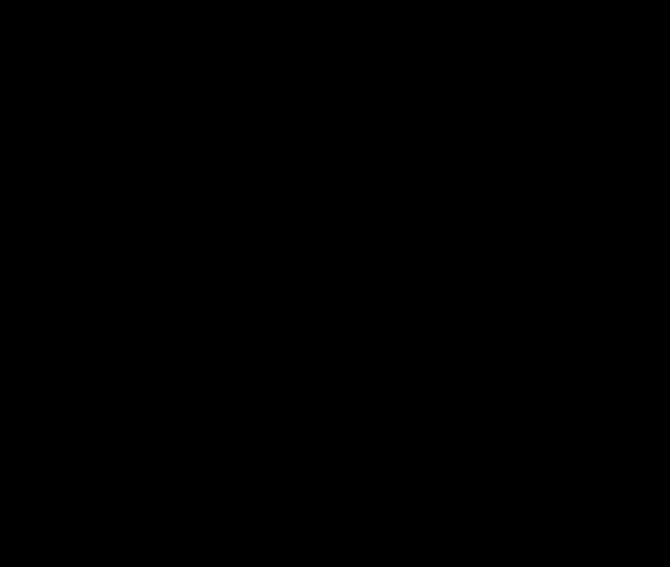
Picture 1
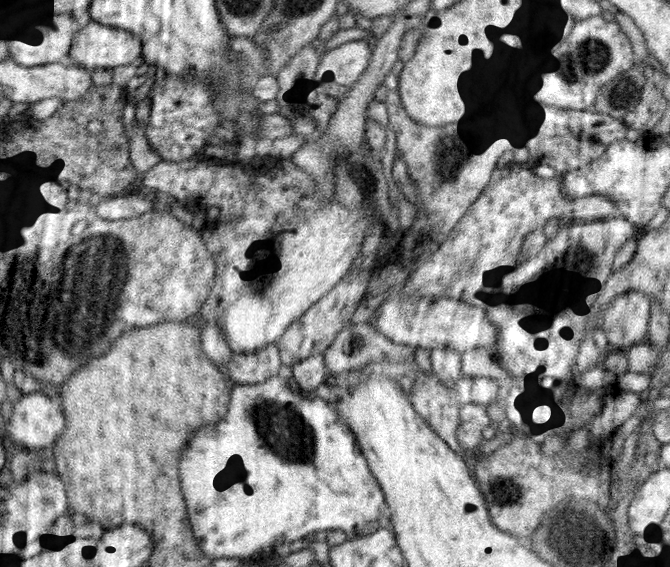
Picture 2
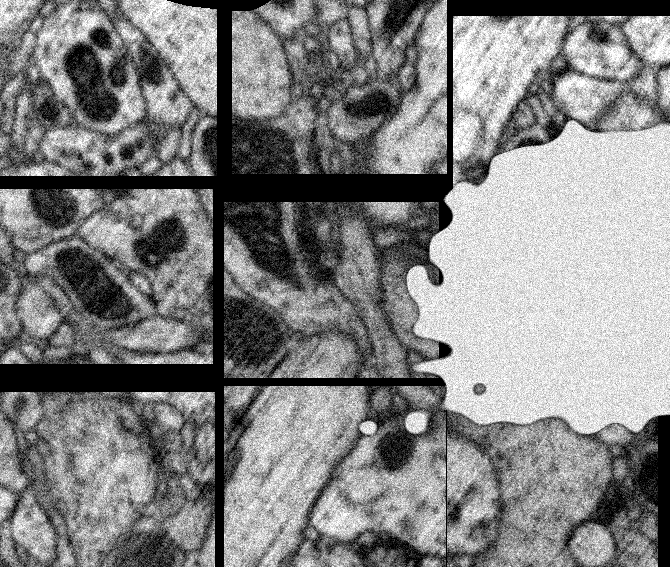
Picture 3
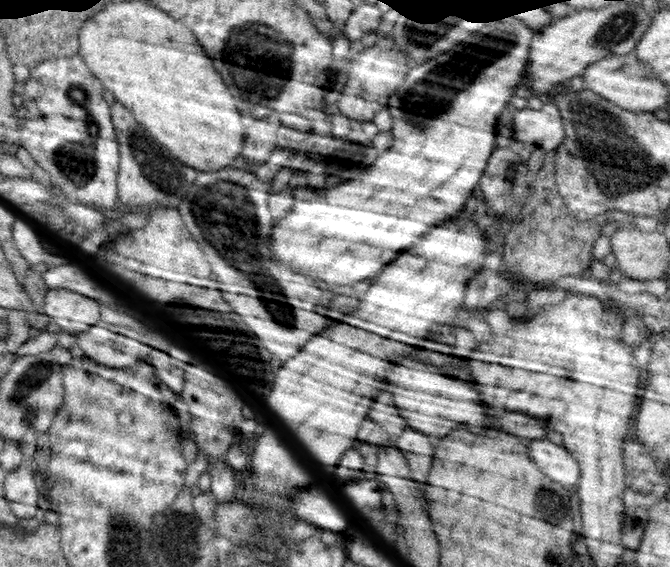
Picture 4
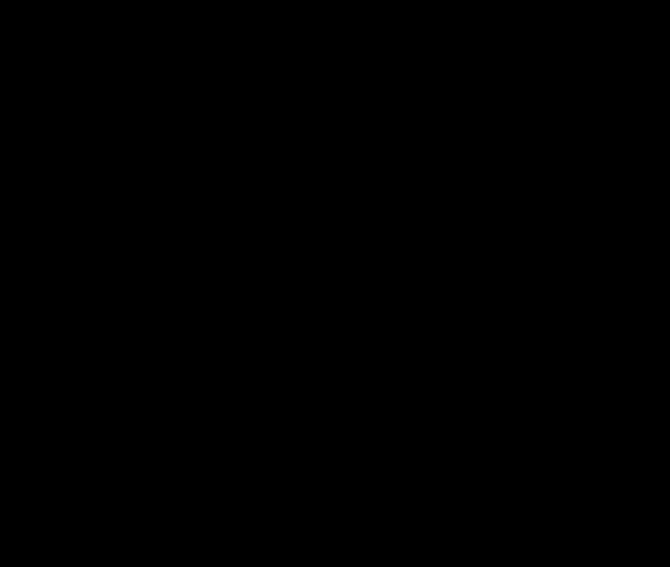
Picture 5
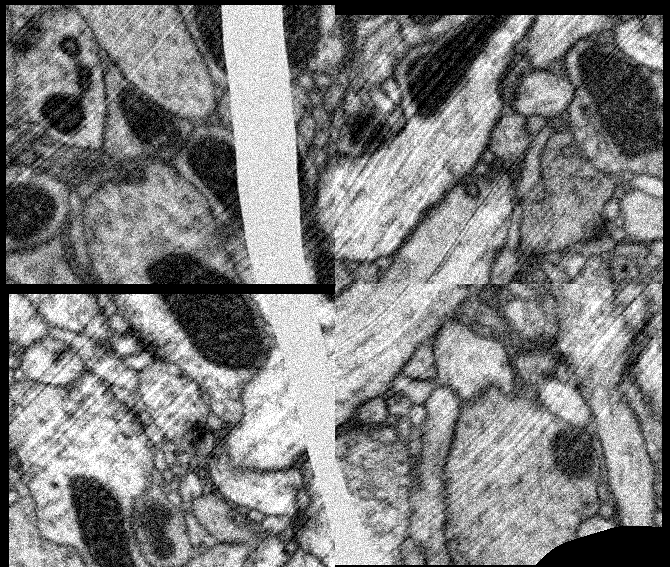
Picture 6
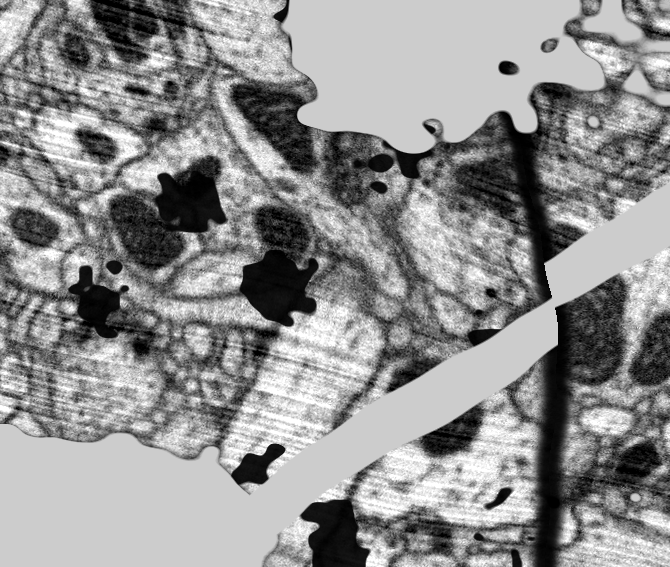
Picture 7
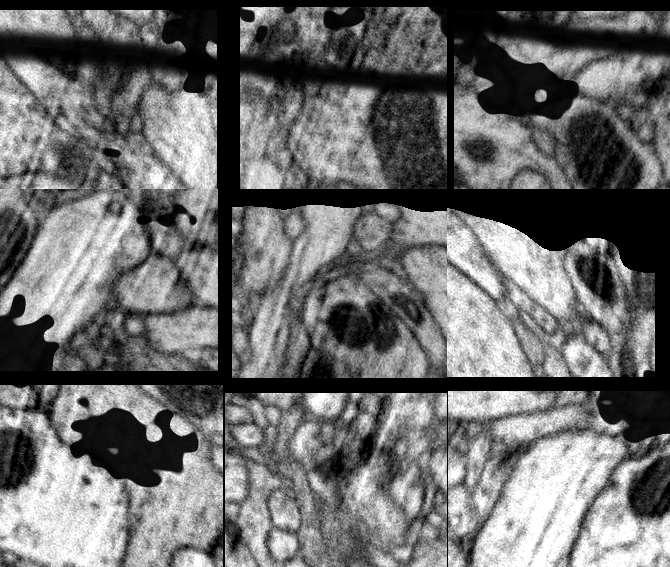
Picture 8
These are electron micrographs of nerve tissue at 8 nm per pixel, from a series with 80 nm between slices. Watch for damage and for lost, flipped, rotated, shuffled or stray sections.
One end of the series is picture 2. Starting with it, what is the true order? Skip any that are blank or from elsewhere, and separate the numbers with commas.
2, 8, 7, 3, 4, 6

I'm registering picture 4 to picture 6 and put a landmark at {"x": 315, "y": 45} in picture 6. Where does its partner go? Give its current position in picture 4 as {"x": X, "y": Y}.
{"x": 290, "y": 88}

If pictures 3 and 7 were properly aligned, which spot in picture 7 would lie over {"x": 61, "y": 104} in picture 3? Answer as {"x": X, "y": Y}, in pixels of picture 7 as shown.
{"x": 88, "y": 51}

